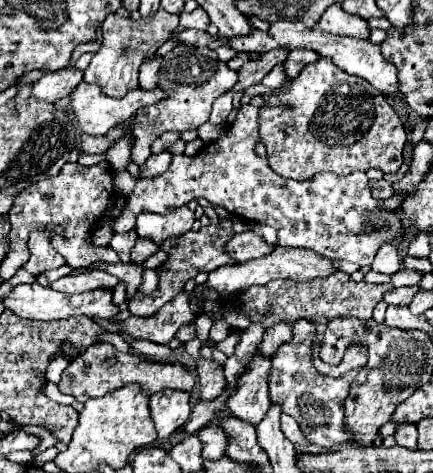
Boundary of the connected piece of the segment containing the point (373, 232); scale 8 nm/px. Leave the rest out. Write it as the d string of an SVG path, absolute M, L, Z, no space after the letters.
M242 105L236 119L216 142L206 145L198 155L174 155L170 167L152 179L138 179L126 197L126 207L114 217L112 231L128 233L140 213L164 215L192 199L208 199L252 223L266 223L278 231L278 245L312 249L328 259L346 259L360 267L370 265L384 243L398 245L404 241L404 227L396 211L382 209L368 189L368 177L362 171L340 177L318 173L312 181L284 179L268 167L266 159L256 155L260 135L256 131L258 107Z

